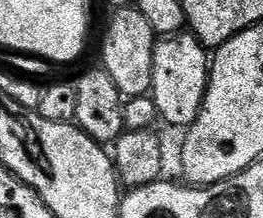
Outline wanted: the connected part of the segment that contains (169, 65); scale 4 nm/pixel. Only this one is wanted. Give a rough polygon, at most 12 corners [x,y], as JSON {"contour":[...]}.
{"contour":[[194,33],[159,37],[149,94],[159,121],[199,118],[211,57]]}

